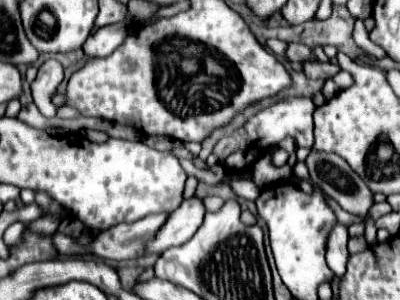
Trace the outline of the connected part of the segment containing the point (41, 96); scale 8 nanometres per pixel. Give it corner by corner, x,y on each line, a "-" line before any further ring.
50,58
50,60
46,60
40,66
38,76
32,82
32,98
34,98
34,104
38,106
40,114
46,116
46,118
54,118
56,116
56,106
52,106
50,96
56,92
58,84
62,82
62,78
64,78
62,64
58,60

